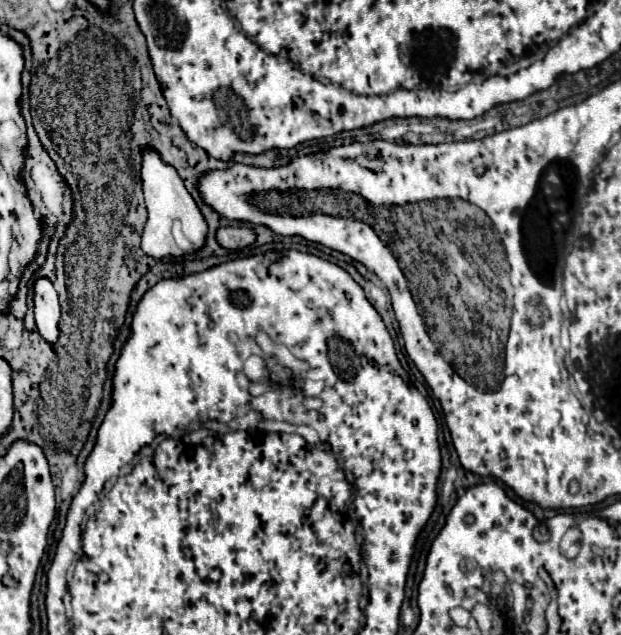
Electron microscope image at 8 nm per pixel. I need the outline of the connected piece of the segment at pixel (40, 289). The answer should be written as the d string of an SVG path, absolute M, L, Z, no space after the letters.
M41 278L35 282L35 322L37 322L39 334L49 344L55 344L61 336L59 320L61 320L59 296L53 284L47 278Z

